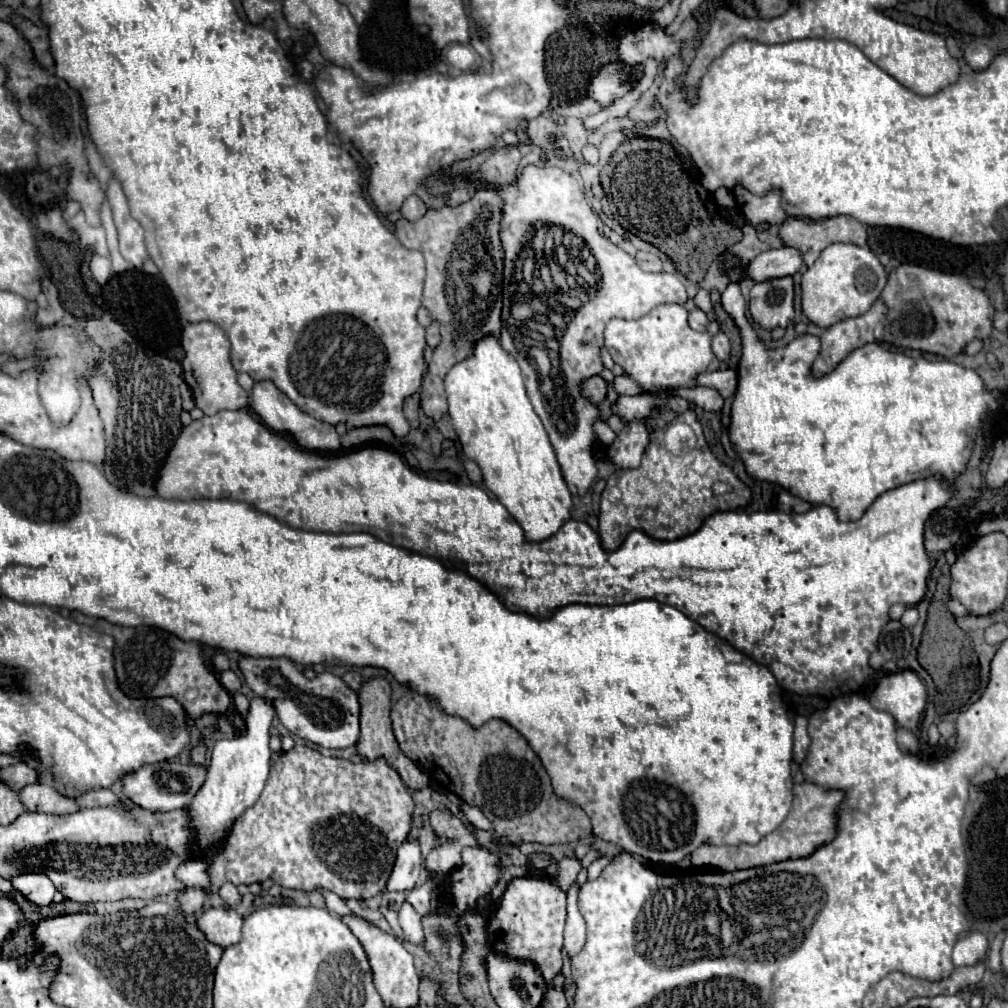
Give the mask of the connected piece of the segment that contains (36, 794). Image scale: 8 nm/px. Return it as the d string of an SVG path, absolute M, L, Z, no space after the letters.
M44 780L36 784L28 784L28 788L22 788L18 794L20 794L20 802L30 812L46 812L46 814L62 816L78 810L78 804L74 798L64 796L58 786Z

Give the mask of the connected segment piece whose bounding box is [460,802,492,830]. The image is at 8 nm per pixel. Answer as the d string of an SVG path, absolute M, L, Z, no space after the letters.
M462 802L462 804L460 804L460 810L466 814L468 822L470 822L474 828L480 828L480 830L492 830L490 820L482 814L482 810L480 810L478 806L472 806L472 804Z

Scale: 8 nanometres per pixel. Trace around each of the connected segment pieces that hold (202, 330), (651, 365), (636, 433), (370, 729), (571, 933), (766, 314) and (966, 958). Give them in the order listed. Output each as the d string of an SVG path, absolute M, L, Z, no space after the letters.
M198 322L188 324L182 334L182 346L186 350L186 356L182 360L184 368L184 380L192 388L196 406L212 416L220 410L240 410L248 406L248 392L236 382L236 370L230 362L230 344L226 332L212 322Z
M662 304L650 314L638 320L612 318L604 330L604 346L612 360L624 368L646 394L668 398L670 390L694 388L696 376L702 374L712 358L712 336L708 332L696 332L688 326L688 310L680 304Z
M630 422L610 444L608 454L618 468L638 468L640 456L648 444L648 428L644 422Z
M384 678L366 680L358 692L358 698L362 708L360 708L360 738L356 744L356 752L366 760L384 758L400 774L400 778L410 790L422 790L424 786L428 786L428 774L424 774L416 762L406 758L396 744L392 722L390 722L390 684Z
M576 882L568 890L568 920L566 920L566 930L564 930L564 948L568 956L576 956L586 940L586 924L584 918L578 912L579 888Z
M790 276L756 282L750 290L750 316L766 330L786 328L794 320L794 284Z
M972 930L964 932L960 940L956 940L956 948L952 950L952 962L954 966L966 966L966 964L976 964L986 956L988 950L988 940L982 932Z

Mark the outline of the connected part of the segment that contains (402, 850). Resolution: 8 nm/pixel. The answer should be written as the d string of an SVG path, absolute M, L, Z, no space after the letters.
M408 838L398 848L398 858L392 870L392 876L388 880L388 890L412 890L420 868L422 868L422 854L420 854L420 842L414 838Z

